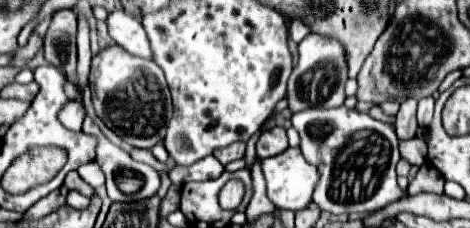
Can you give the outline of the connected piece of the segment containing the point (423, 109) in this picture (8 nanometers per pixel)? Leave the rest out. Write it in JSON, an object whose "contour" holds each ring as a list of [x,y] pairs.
{"contour":[[[427,96],[423,100],[419,100],[417,108],[417,121],[420,127],[427,127],[431,118],[433,118],[433,106],[435,106],[435,98]]]}

